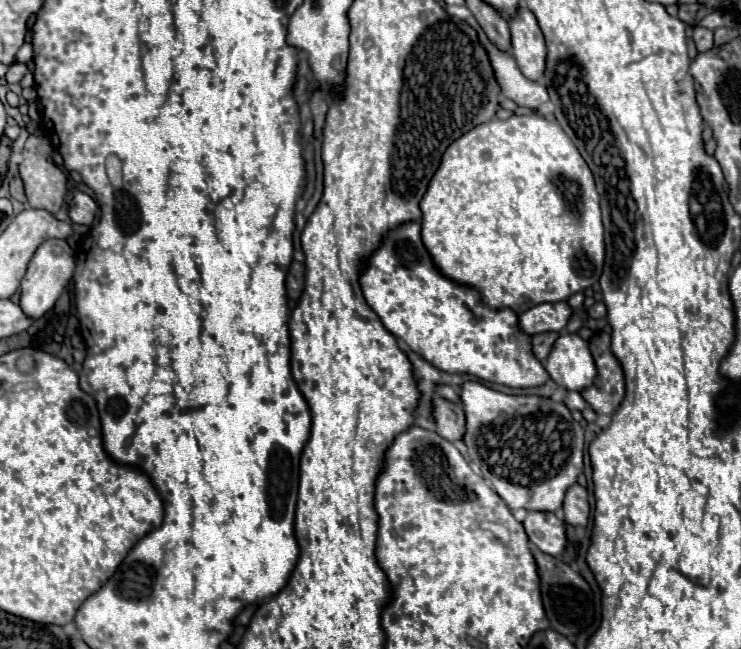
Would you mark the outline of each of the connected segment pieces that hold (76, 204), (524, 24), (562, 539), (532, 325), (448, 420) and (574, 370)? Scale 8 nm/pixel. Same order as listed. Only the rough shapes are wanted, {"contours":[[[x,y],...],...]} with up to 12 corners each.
{"contours":[[[75,192],[69,206],[71,222],[91,226],[97,204]],[[519,6],[509,20],[519,70],[539,80],[545,40],[533,12]],[[529,512],[525,532],[545,554],[565,550],[565,522],[553,512]],[[567,302],[537,304],[519,314],[529,336],[561,332],[573,308]],[[435,396],[437,434],[455,442],[465,434],[461,404]],[[563,334],[545,362],[567,390],[595,382],[597,366],[587,342]]]}

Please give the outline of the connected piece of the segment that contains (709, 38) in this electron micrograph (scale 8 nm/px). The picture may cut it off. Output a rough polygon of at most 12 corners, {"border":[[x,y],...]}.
{"border":[[697,26],[693,40],[699,52],[713,46],[713,30]]}

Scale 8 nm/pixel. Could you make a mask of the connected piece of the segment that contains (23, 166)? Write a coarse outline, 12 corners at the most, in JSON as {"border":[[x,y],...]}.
{"border":[[29,136],[19,164],[29,206],[55,214],[67,176],[43,136]]}

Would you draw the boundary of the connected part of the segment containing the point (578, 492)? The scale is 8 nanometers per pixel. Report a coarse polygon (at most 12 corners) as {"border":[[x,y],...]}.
{"border":[[571,486],[563,510],[567,524],[583,526],[591,514],[587,490]]}

